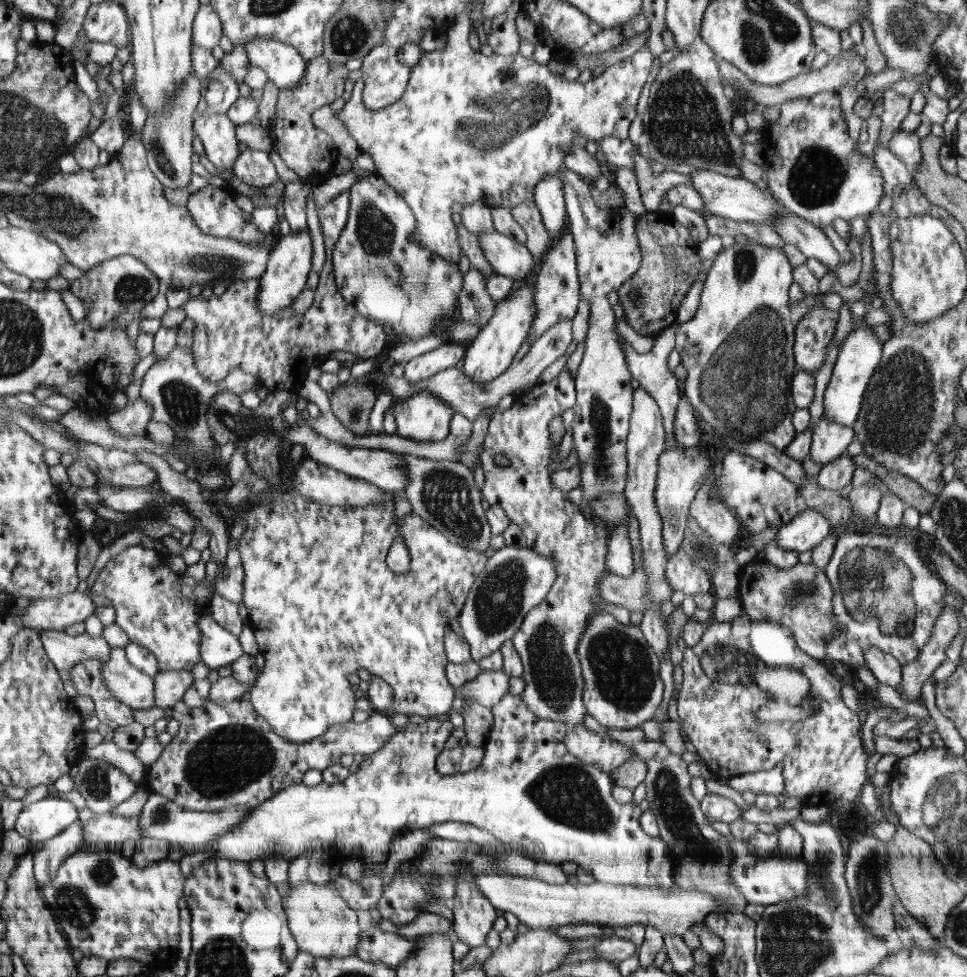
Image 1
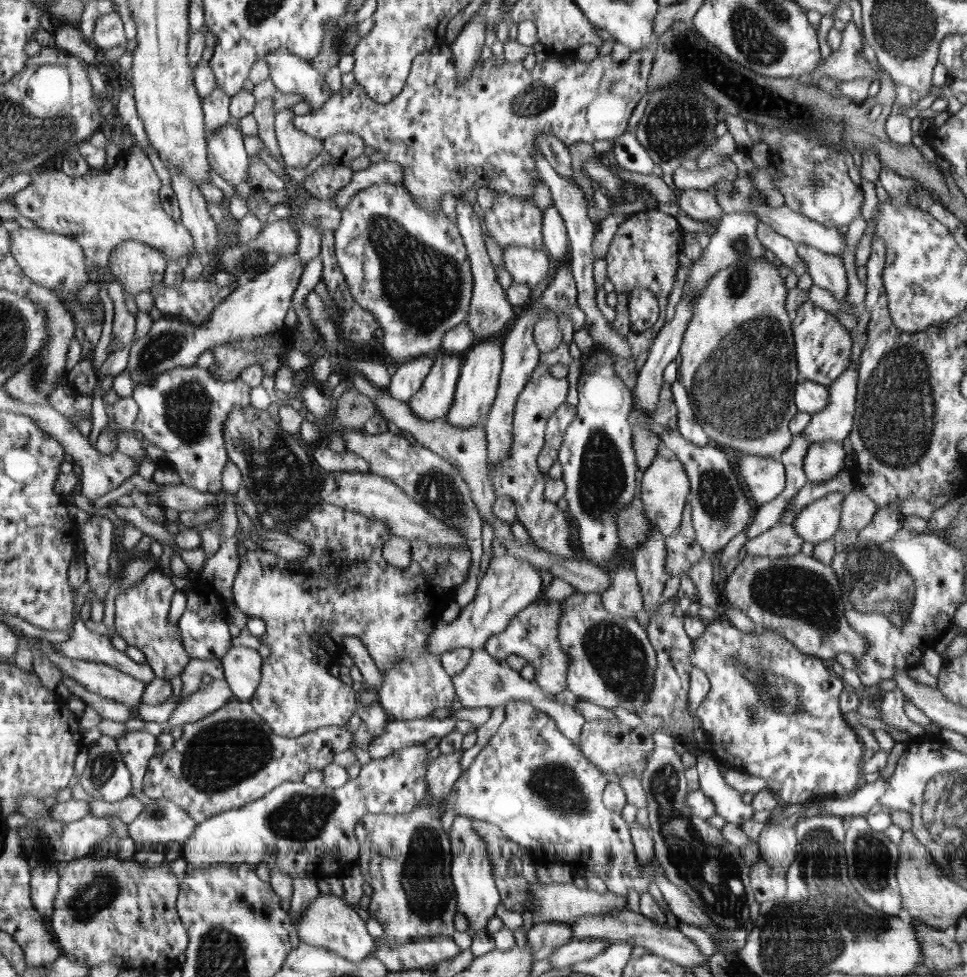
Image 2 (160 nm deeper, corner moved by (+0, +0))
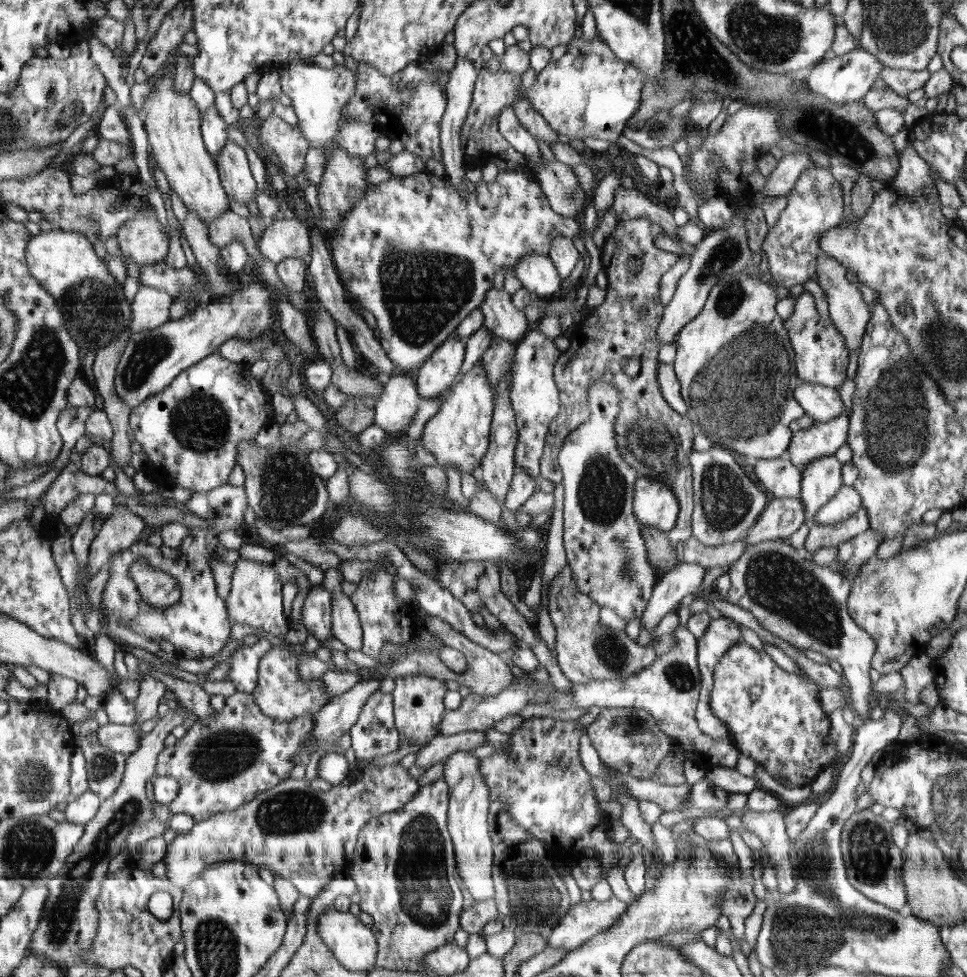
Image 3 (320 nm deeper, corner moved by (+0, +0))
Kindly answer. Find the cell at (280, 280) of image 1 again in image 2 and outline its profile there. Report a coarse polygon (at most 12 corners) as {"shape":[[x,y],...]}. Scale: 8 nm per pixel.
{"shape":[[284,256],[241,282],[206,324],[165,317],[130,348],[135,383],[196,366],[230,340],[277,336],[304,264]]}

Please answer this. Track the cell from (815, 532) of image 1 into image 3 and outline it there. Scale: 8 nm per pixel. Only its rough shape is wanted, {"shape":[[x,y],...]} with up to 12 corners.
{"shape":[[843,484],[816,513],[812,525],[838,526],[861,505],[860,493]]}

